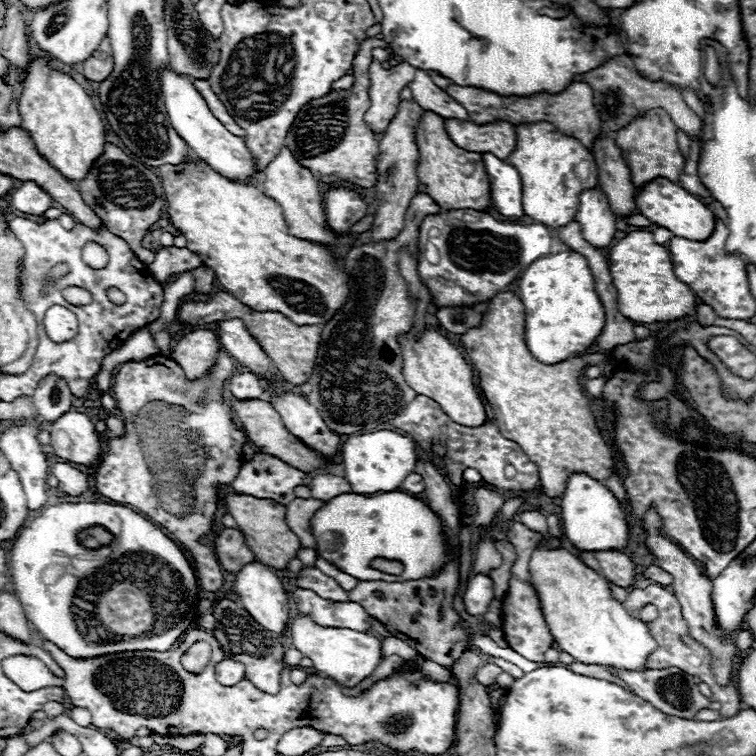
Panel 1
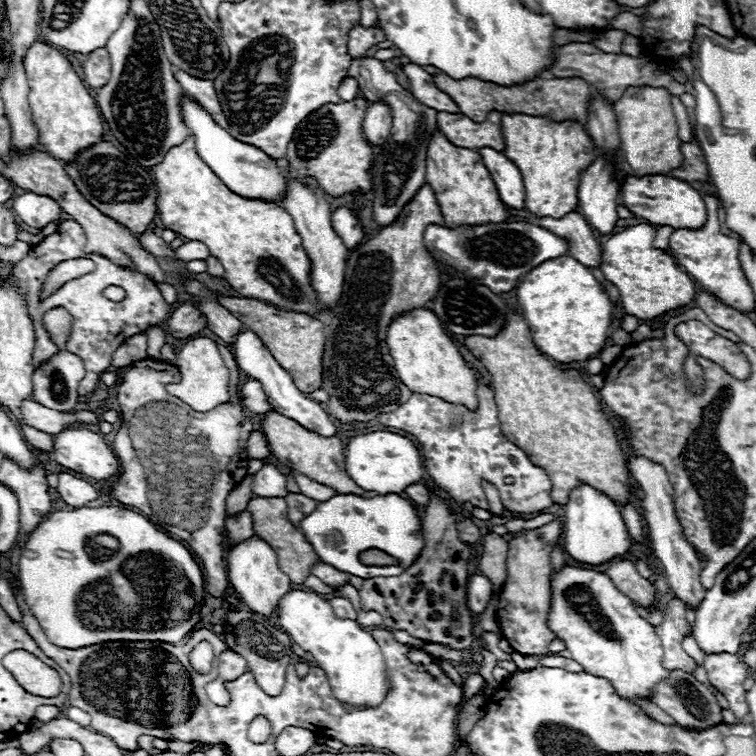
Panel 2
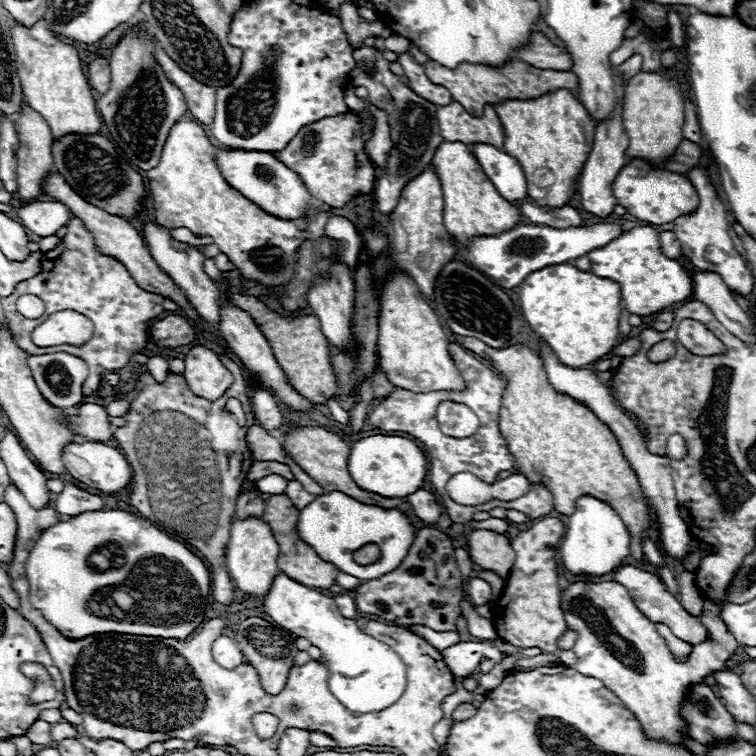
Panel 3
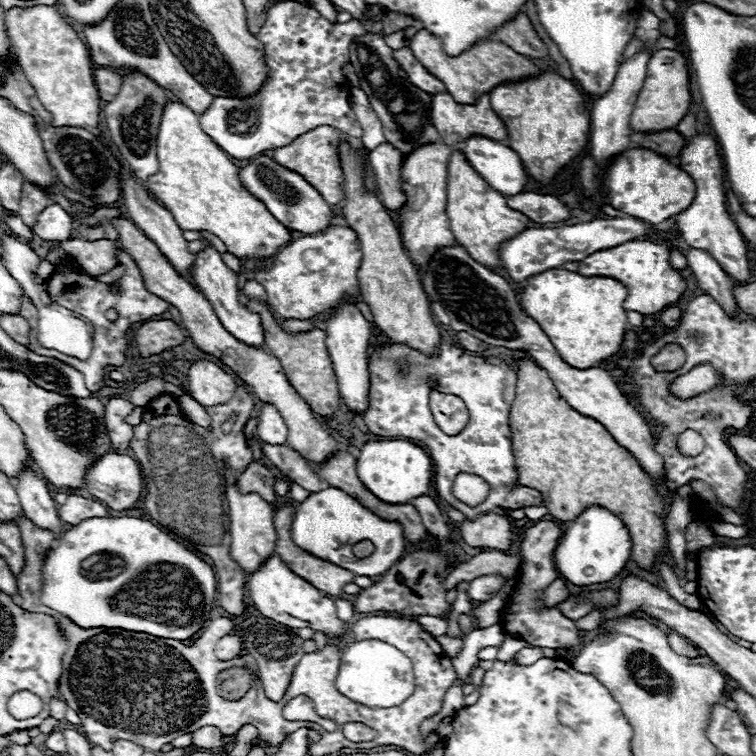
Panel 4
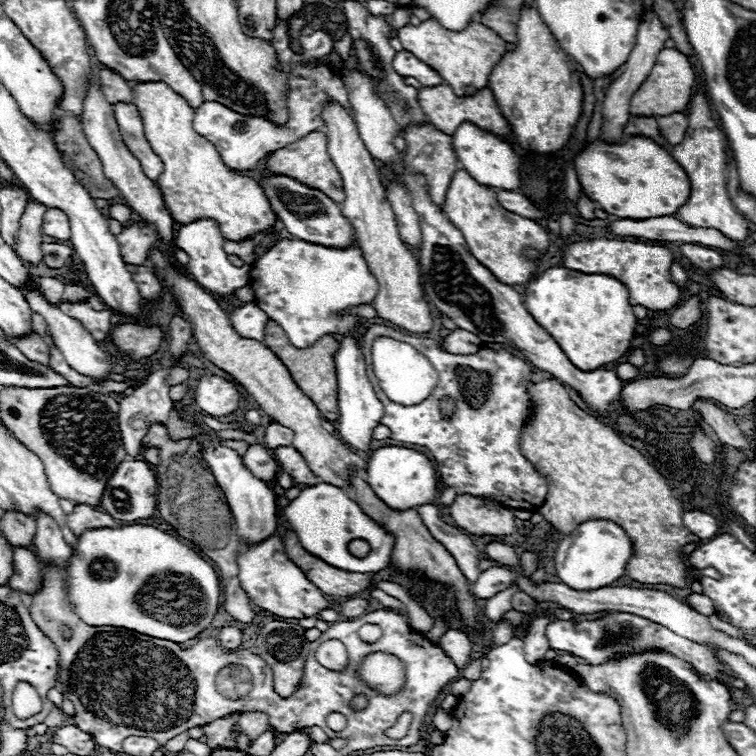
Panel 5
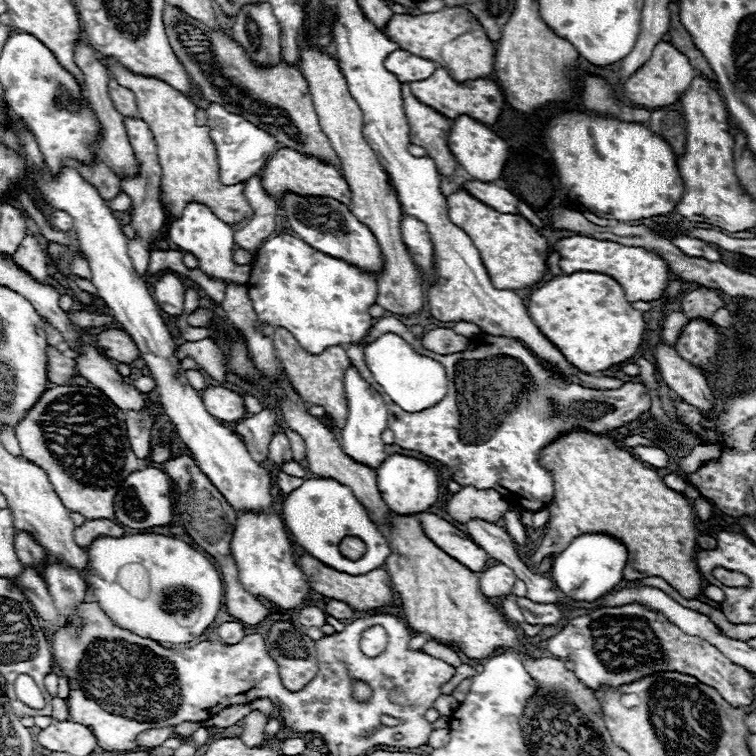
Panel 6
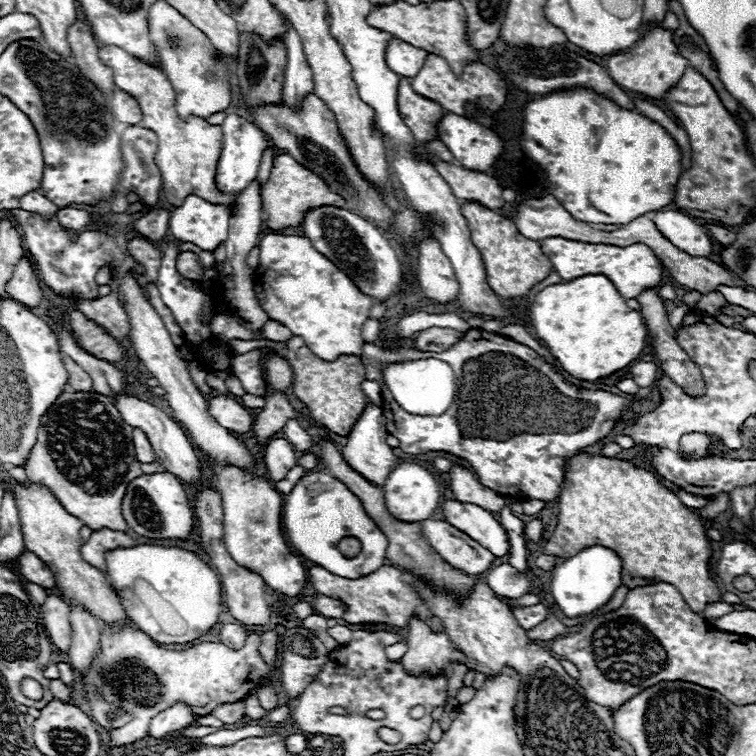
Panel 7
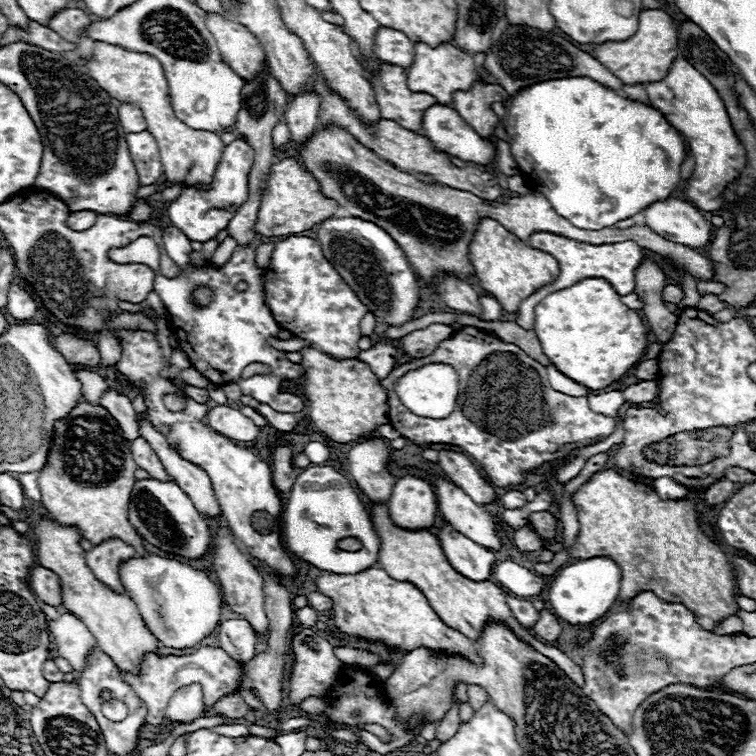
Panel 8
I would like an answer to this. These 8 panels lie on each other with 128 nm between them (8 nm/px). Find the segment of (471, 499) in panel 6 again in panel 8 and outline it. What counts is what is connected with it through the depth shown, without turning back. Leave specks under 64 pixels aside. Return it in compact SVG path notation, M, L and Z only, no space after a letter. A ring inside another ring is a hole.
M440 450L438 452L438 464L456 486L460 486L476 504L488 504L496 498L492 486L480 476L472 460L460 452L452 450Z

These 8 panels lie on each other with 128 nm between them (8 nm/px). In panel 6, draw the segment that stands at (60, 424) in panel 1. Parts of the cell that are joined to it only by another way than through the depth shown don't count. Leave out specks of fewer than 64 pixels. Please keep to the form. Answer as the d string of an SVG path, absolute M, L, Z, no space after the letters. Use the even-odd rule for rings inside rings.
M146 468L132 472L124 484L120 486L114 498L114 514L116 522L128 528L144 530L152 526L170 526L176 520L174 514L174 498L172 498L172 480L166 472L158 468Z

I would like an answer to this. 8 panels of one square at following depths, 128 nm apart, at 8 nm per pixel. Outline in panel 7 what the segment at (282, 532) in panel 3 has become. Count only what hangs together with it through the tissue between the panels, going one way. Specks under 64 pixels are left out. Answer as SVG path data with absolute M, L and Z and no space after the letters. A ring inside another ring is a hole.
M384 564L378 570L374 570L372 574L356 578L356 580L330 574L322 566L314 566L308 570L308 578L320 594L328 594L330 598L340 598L346 604L342 620L346 620L348 624L386 624L392 628L406 628L410 618L418 616L418 620L428 624L432 632L442 630L442 620L432 616L426 602L416 592L416 588L406 584L402 580L402 572L394 566Z

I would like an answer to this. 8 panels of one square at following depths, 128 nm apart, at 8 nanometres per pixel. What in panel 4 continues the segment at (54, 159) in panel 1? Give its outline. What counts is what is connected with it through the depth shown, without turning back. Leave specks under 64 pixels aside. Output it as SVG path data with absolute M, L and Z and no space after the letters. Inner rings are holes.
M38 4L32 8L6 10L8 36L14 42L18 60L40 104L52 114L54 126L92 126L100 122L100 96L92 74L92 60L86 44L56 6Z

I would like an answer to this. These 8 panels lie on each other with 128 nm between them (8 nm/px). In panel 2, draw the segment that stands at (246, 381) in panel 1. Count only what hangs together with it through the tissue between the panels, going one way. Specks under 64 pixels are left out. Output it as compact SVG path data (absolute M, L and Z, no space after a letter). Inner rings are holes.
M248 380L242 386L240 394L242 394L242 404L244 404L246 410L250 410L254 414L260 414L260 416L264 416L266 412L272 410L272 406L270 406L270 402L268 402L268 398L262 390L262 384L258 380Z

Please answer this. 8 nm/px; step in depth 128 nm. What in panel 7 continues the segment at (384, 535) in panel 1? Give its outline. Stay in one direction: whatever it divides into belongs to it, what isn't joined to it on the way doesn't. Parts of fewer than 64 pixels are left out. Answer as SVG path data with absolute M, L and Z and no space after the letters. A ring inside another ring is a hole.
M326 472L304 474L294 490L284 498L282 526L290 544L310 562L326 568L342 578L360 578L384 564L388 542L380 528L368 518L362 502L338 478ZM344 536L354 536L362 542L362 552L356 558L346 558L336 546Z

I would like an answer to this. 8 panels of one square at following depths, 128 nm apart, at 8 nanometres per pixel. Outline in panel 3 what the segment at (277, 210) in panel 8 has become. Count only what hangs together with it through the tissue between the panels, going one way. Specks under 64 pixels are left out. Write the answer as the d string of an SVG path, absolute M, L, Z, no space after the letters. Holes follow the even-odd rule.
M352 112L304 126L284 150L276 152L276 158L302 178L314 198L332 208L342 208L352 198L368 194L374 188L374 168L364 152L364 126Z

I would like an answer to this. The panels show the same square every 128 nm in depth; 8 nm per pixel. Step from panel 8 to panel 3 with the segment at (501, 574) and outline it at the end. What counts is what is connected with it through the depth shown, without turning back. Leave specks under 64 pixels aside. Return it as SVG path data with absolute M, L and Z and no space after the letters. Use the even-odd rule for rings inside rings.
M472 578L466 586L466 598L474 604L474 606L482 606L488 604L492 600L492 588L486 580L482 578Z

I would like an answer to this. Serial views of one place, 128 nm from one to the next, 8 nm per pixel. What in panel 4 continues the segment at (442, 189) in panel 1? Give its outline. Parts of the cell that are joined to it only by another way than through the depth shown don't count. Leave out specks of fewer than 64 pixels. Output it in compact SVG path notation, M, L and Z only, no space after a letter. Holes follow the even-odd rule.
M460 150L452 152L450 166L448 166L448 204L446 204L446 216L450 220L450 230L458 244L462 244L468 254L488 266L488 268L504 268L500 260L500 246L524 232L528 226L528 216L522 212L516 212L508 208L504 196L488 186L484 178L480 178L472 166L466 162L464 154Z

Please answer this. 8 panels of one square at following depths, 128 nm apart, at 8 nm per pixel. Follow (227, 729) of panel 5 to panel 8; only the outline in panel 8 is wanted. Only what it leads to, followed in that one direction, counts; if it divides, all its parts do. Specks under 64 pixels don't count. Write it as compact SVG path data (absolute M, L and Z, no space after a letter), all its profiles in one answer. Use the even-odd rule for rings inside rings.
M232 692L214 704L214 712L226 718L244 718L250 712L250 706L242 700L240 692Z

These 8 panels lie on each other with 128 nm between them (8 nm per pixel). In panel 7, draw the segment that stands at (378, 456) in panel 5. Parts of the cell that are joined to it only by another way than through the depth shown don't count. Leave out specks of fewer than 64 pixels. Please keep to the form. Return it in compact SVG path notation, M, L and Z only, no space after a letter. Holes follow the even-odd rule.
M396 464L382 490L388 512L402 522L428 520L440 506L436 480L418 464Z

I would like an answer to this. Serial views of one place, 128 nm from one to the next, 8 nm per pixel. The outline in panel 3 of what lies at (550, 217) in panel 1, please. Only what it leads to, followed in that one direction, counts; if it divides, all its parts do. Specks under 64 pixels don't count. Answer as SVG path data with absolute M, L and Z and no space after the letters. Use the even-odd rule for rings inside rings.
M570 90L548 92L530 100L494 104L504 128L504 150L514 156L528 182L528 198L540 206L564 206L574 192L574 178L582 170L594 138L594 120Z

